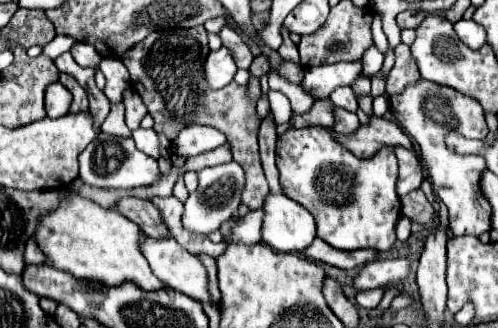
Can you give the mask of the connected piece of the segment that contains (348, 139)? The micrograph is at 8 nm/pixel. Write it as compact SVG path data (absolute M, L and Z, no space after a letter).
M372 115L368 125L360 125L356 129L356 133L350 133L350 135L342 135L342 133L336 133L334 129L328 129L332 133L332 137L342 145L346 147L348 151L352 151L356 157L372 157L376 149L384 147L384 145L402 145L402 147L412 147L412 141L410 137L392 121L384 119L384 117L376 117Z

